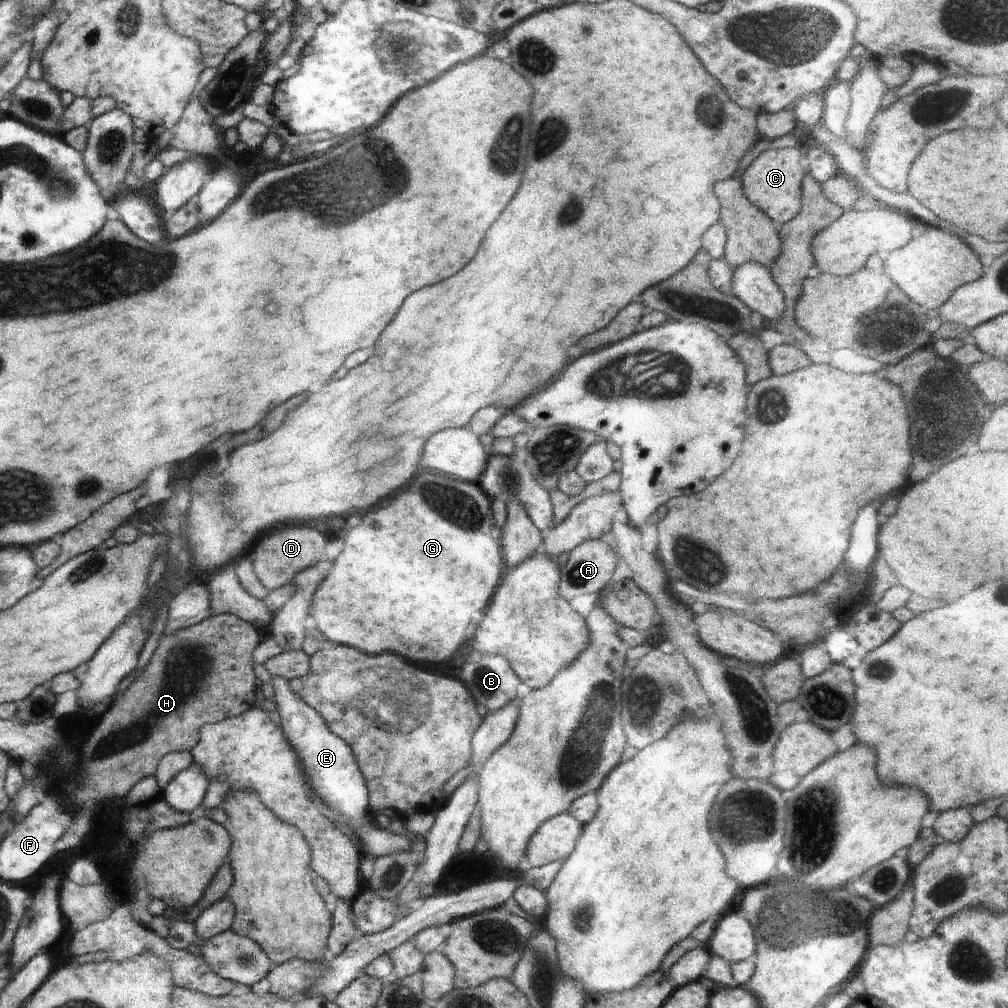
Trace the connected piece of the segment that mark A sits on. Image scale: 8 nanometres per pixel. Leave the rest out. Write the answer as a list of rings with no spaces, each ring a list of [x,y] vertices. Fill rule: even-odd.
[[[587,540],[570,552],[568,564],[560,571],[560,596],[571,601],[582,594],[596,594],[612,578],[616,556],[602,540]]]

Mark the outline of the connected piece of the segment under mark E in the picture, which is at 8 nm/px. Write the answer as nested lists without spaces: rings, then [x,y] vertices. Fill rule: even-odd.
[[[272,676],[276,705],[278,706],[281,718],[280,728],[286,734],[288,742],[300,752],[300,756],[304,758],[304,766],[308,770],[308,774],[314,778],[314,782],[320,788],[318,796],[320,800],[324,800],[332,810],[344,814],[346,818],[350,818],[356,826],[356,834],[360,836],[360,840],[366,846],[366,852],[372,856],[382,856],[388,854],[392,850],[408,850],[410,842],[408,838],[396,836],[388,830],[380,830],[380,828],[372,828],[366,820],[364,820],[364,808],[366,808],[366,800],[368,800],[368,792],[364,788],[364,778],[358,772],[356,766],[356,756],[352,754],[352,750],[348,748],[348,744],[344,740],[340,740],[338,736],[334,736],[328,726],[324,724],[324,720],[320,718],[320,714],[310,708],[304,699],[288,686],[288,680],[284,680],[283,676]]]

